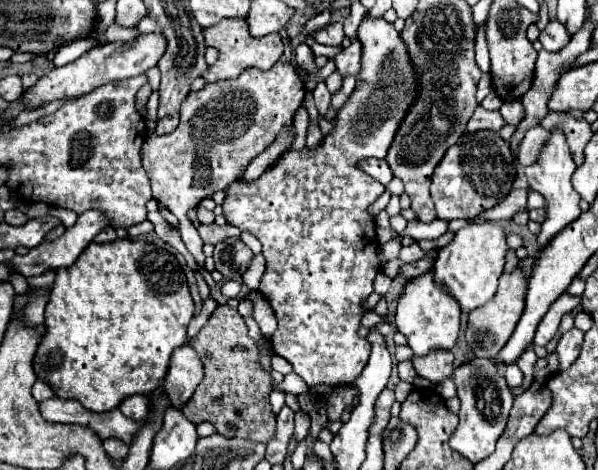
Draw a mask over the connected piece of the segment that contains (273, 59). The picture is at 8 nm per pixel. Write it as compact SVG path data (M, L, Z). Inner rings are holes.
M222 19L218 25L204 29L204 39L208 45L216 47L220 51L220 57L214 65L208 67L204 79L208 83L220 81L220 79L234 79L238 77L246 67L256 67L256 69L270 69L274 67L282 53L284 53L284 41L278 33L270 33L266 37L252 37L248 31L248 23L246 19Z

